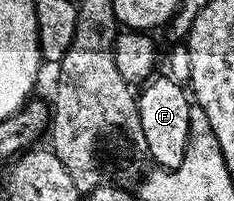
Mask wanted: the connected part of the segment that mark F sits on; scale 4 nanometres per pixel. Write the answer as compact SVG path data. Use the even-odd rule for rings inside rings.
M156 74L142 84L138 92L139 116L141 117L141 133L145 133L147 155L156 168L165 171L176 171L181 165L189 146L191 133L192 100L188 90L171 78L170 74Z

